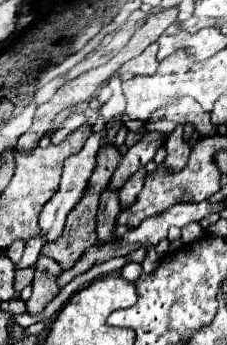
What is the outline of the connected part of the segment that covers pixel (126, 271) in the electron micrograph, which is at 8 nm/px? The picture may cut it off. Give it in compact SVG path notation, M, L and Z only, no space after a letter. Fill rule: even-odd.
M128 263L128 265L122 267L122 277L126 281L132 281L134 283L140 275L142 275L142 265L140 263Z

